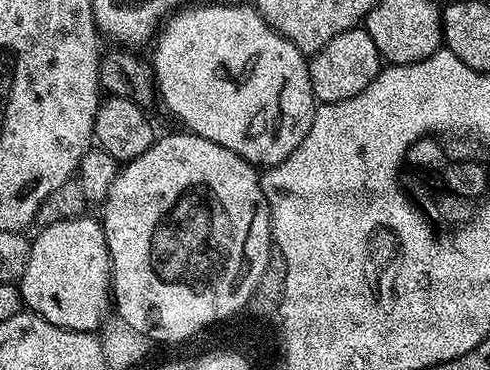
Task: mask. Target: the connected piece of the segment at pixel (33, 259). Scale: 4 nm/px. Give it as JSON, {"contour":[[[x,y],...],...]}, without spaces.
{"contour":[[[84,217],[46,224],[39,236],[30,240],[28,264],[17,290],[26,310],[45,317],[58,327],[70,331],[98,332],[107,307],[113,303],[111,258],[102,222]]]}

